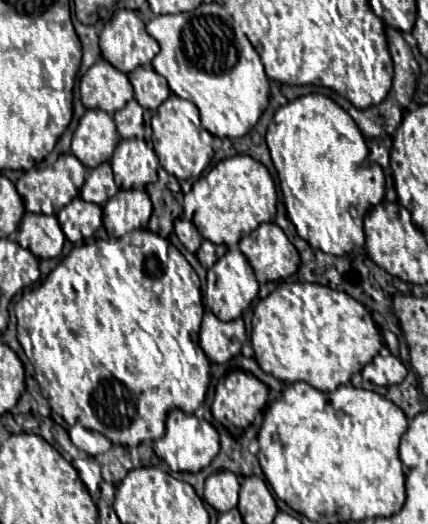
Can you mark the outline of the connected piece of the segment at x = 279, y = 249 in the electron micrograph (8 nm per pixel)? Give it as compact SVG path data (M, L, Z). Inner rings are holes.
M261 223L239 241L239 249L249 259L259 283L287 279L299 267L297 249L275 223Z

